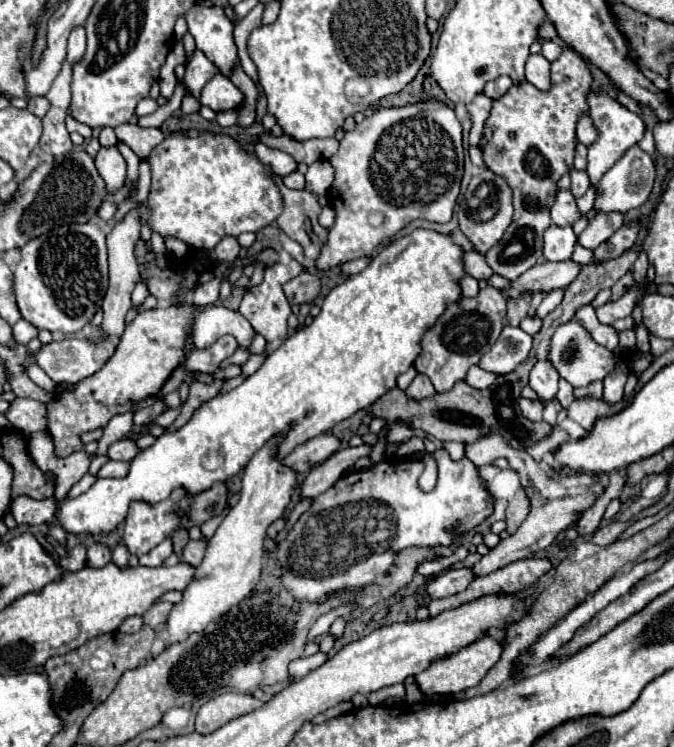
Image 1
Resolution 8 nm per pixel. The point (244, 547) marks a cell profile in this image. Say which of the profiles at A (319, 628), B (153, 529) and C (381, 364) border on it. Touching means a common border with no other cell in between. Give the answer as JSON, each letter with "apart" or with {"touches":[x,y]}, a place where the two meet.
{"A":"apart","B":"apart","C":{"touches":[261,448]}}

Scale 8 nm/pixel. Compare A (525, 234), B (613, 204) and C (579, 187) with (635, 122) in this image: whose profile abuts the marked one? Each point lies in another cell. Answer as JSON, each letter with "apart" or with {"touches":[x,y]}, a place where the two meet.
{"A":{"touches":[586,100]},"B":{"touches":[614,163]},"C":{"touches":[588,176]}}

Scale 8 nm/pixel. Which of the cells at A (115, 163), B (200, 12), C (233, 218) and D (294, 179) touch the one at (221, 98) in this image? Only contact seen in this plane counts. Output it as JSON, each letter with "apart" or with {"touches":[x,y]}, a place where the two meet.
{"A":"apart","B":{"touches":[223,74]},"C":"apart","D":"apart"}

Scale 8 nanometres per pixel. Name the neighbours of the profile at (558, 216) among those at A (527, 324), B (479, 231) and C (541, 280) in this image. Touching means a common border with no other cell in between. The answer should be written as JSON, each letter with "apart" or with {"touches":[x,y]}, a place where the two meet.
{"A":"apart","B":"apart","C":"apart"}

